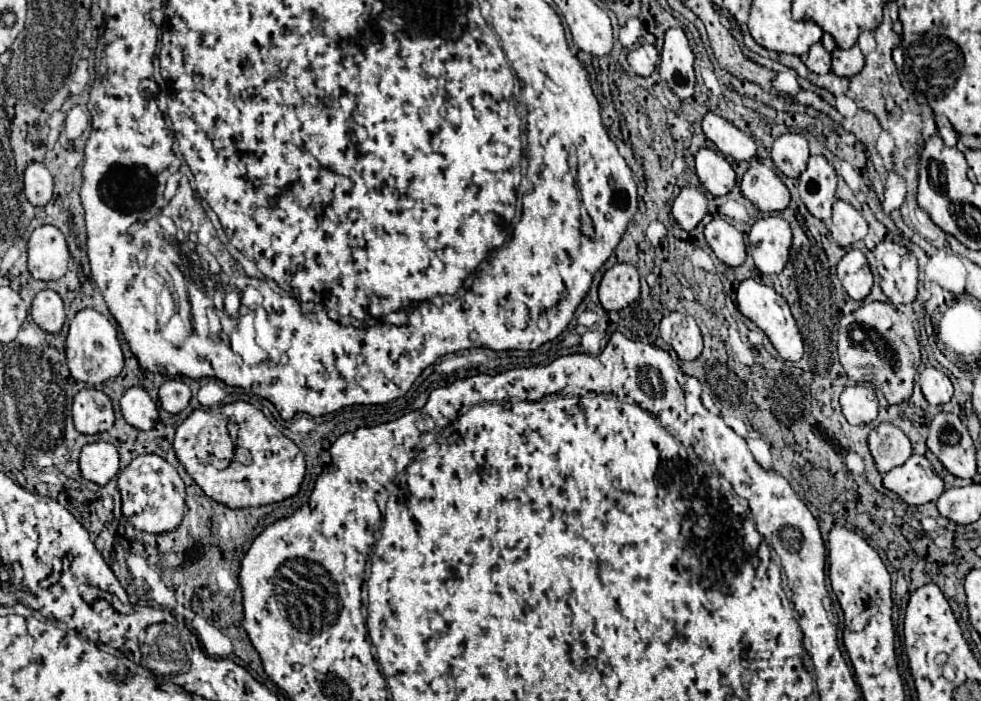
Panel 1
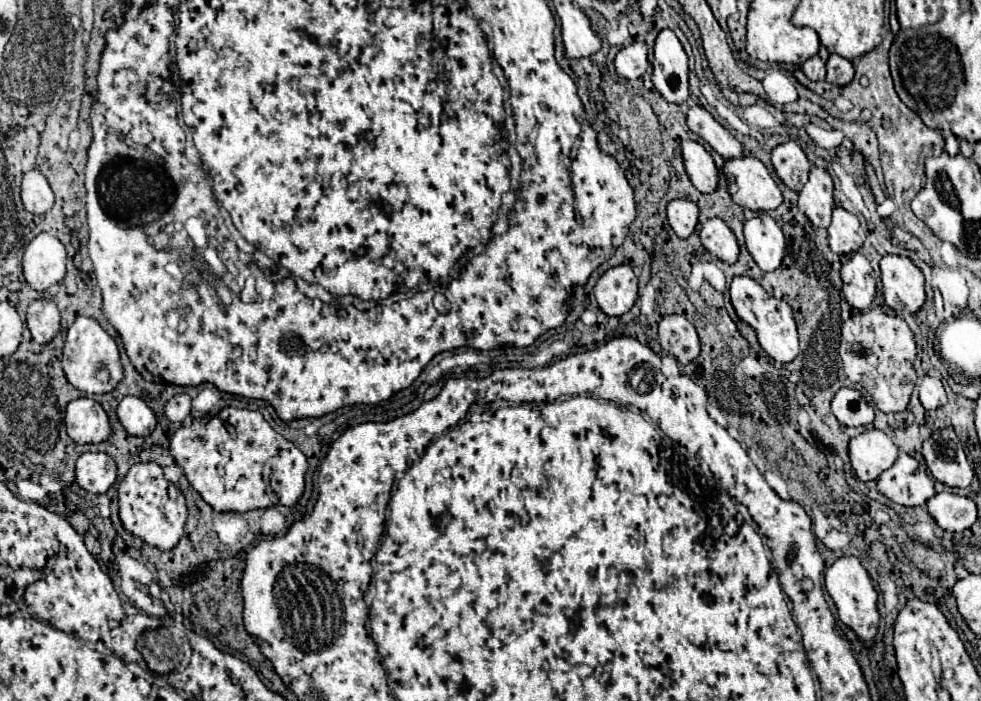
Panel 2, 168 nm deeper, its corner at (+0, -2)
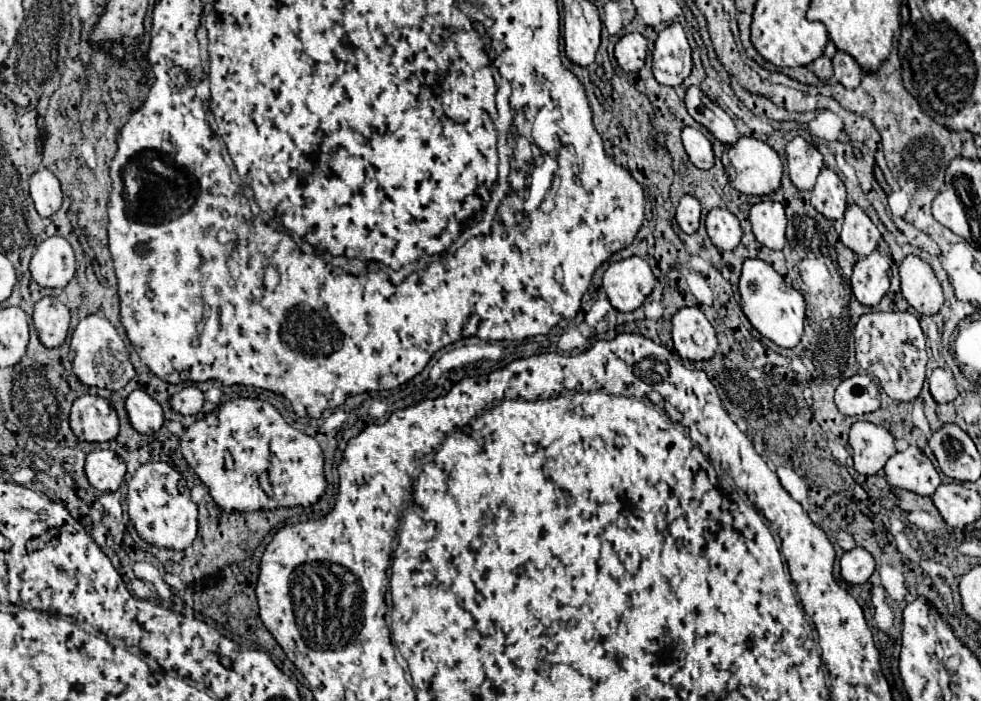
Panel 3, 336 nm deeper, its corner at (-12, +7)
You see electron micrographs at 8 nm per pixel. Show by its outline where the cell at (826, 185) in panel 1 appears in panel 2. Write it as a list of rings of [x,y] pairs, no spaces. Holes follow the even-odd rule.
[[[812,168],[810,178],[806,186],[800,192],[798,198],[798,208],[810,218],[810,222],[818,228],[828,228],[832,210],[834,210],[834,200],[832,200],[834,184],[830,174],[824,168]]]

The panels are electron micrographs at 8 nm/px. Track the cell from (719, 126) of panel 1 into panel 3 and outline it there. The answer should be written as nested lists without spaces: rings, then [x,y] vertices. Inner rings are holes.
[[[690,87],[686,91],[686,109],[696,123],[704,125],[724,145],[736,143],[740,139],[740,133],[730,115],[710,101],[698,87]]]

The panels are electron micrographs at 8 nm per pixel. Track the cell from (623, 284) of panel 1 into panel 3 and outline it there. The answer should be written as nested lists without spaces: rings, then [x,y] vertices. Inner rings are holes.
[[[628,257],[608,265],[604,273],[604,291],[618,311],[634,311],[652,293],[656,277],[642,257]]]

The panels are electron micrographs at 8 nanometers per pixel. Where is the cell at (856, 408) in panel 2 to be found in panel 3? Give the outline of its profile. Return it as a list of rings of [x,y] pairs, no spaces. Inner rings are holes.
[[[854,375],[838,385],[834,401],[842,415],[860,417],[880,409],[880,391],[872,377]]]

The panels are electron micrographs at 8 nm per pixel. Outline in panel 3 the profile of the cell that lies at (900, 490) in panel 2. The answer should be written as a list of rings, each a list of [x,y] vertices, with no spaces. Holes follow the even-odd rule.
[[[908,447],[890,457],[884,471],[886,471],[886,481],[892,487],[906,489],[918,495],[930,497],[940,485],[938,471],[918,447]]]

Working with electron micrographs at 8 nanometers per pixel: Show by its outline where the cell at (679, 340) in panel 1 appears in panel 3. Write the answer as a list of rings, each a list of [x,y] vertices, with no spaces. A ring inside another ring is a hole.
[[[682,307],[672,317],[672,339],[678,355],[690,361],[710,359],[718,347],[714,327],[698,307]]]

